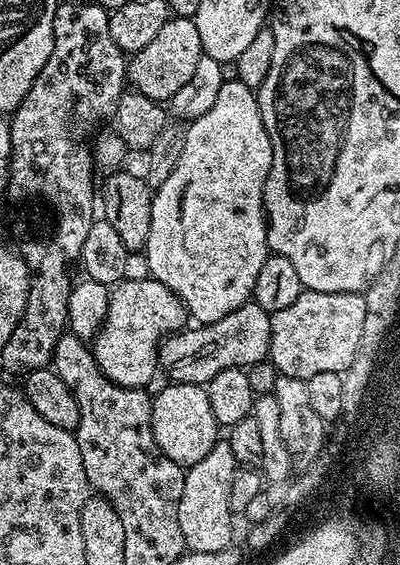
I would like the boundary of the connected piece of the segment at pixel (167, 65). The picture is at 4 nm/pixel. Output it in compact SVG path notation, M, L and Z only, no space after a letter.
M172 16L160 28L160 32L140 52L129 55L126 64L126 81L133 89L161 104L169 103L180 88L191 78L196 64L203 57L200 34L196 32L193 18L177 18Z

